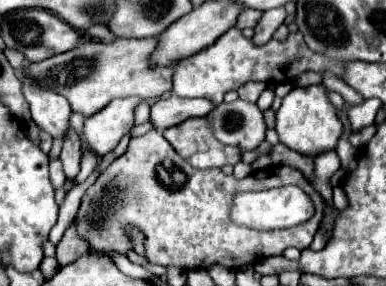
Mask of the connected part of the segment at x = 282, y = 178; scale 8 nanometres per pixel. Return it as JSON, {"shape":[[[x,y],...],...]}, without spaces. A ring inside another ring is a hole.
{"shape":[[[150,130],[148,134],[140,136],[140,138],[132,138],[128,150],[116,158],[100,176],[98,180],[86,190],[82,204],[78,208],[74,226],[78,230],[78,236],[88,242],[88,246],[98,252],[98,254],[110,254],[110,252],[120,252],[126,254],[126,232],[124,226],[136,226],[146,238],[144,238],[144,250],[146,250],[146,260],[150,264],[158,264],[164,268],[180,268],[180,270],[196,270],[196,268],[210,268],[214,264],[220,264],[224,268],[230,270],[240,270],[244,266],[254,264],[258,258],[266,258],[266,256],[280,256],[286,248],[294,246],[298,250],[304,250],[312,244],[312,238],[318,230],[318,224],[324,216],[324,198],[312,188],[312,184],[304,178],[304,174],[298,168],[292,166],[270,166],[258,172],[252,172],[250,176],[246,176],[244,180],[238,180],[234,176],[226,176],[220,168],[212,168],[212,170],[198,170],[190,164],[186,164],[176,152],[174,148],[164,140],[162,132],[158,130]],[[286,184],[294,184],[300,186],[312,200],[316,206],[316,214],[294,226],[294,228],[276,228],[270,232],[262,232],[262,230],[252,230],[248,226],[240,226],[234,224],[230,220],[230,208],[234,202],[234,196],[238,192],[250,192],[250,190],[266,190],[266,188],[276,188],[276,186],[286,186]]]}

